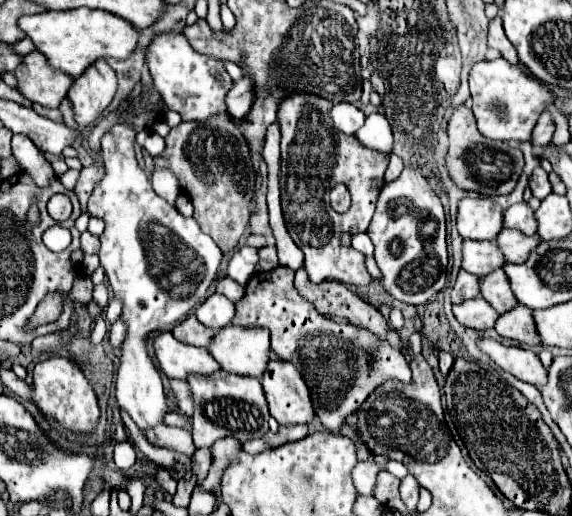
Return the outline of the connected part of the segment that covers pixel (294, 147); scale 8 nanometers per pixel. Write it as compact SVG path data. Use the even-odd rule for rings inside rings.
M288 94L278 104L278 122L282 132L282 162L280 162L280 190L282 190L282 212L286 220L288 234L296 242L296 246L304 252L304 268L312 282L324 282L324 280L336 280L342 284L370 284L370 274L364 266L364 256L340 242L340 236L346 234L366 232L374 215L374 206L378 200L378 194L384 186L384 170L388 166L388 154L370 150L358 142L356 136L346 136L338 132L332 122L328 110L322 110L324 102L320 104L320 96L306 96L306 94ZM338 182L348 182L348 190L352 196L352 208L344 214L338 214L330 206L330 190Z

